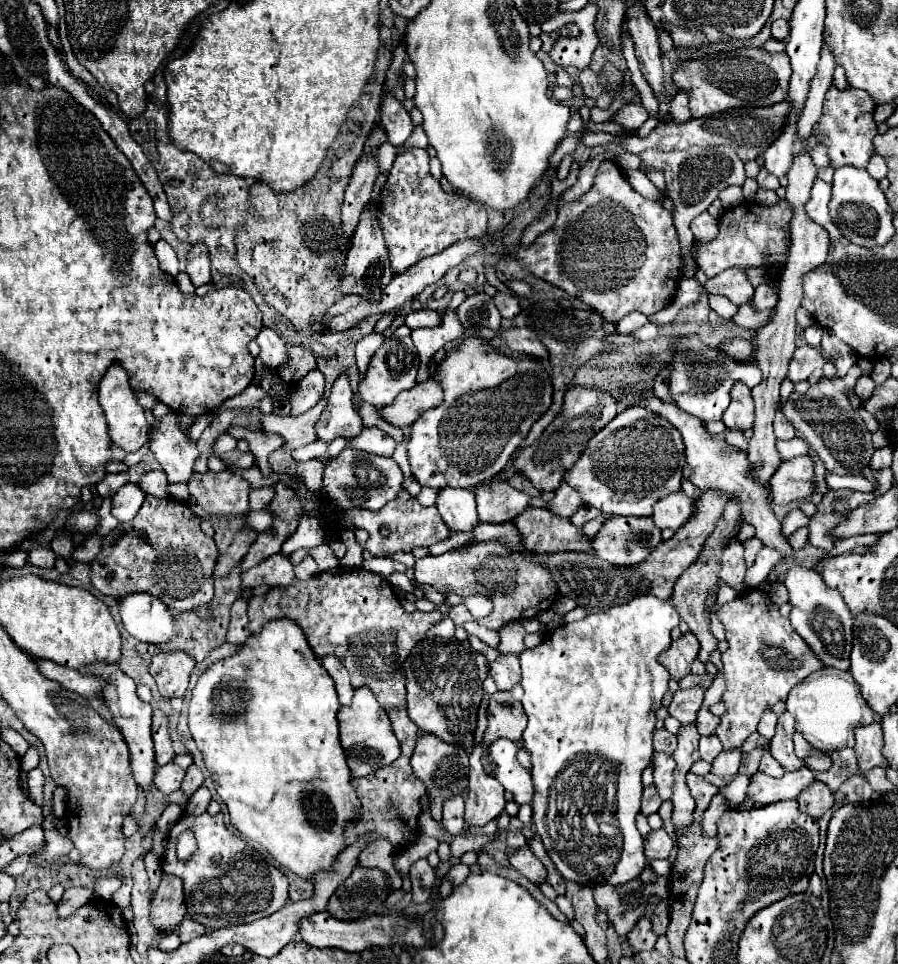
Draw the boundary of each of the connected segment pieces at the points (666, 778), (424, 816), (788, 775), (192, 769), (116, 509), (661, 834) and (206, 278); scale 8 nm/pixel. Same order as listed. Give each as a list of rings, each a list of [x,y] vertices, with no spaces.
[[[655,752],[653,754],[653,776],[655,776],[655,786],[661,794],[663,800],[671,800],[673,796],[673,770],[675,770],[675,760],[671,754],[665,752]]]
[[[428,808],[422,810],[422,812],[428,812],[428,813],[421,813],[421,815],[418,818],[418,823],[422,834],[429,837],[434,837],[441,842],[443,838],[443,831],[441,828],[441,824],[432,818]]]
[[[799,768],[795,772],[785,772],[783,778],[771,778],[767,774],[757,772],[749,784],[747,794],[759,804],[773,804],[779,800],[793,800],[799,798],[803,790],[813,784],[813,770]]]
[[[191,764],[191,766],[187,768],[187,776],[185,776],[183,784],[181,784],[185,796],[189,798],[189,796],[191,796],[191,794],[201,786],[201,784],[203,784],[203,772],[201,772],[195,764]]]
[[[125,484],[113,498],[113,510],[111,514],[115,514],[115,518],[119,518],[119,522],[129,522],[135,518],[135,514],[139,512],[143,500],[145,500],[145,492],[141,490],[139,484]]]
[[[663,828],[653,830],[651,836],[645,840],[645,854],[649,858],[669,858],[671,850],[673,850],[673,840]]]
[[[203,242],[193,244],[193,248],[189,250],[185,272],[189,274],[195,288],[211,282],[211,260],[209,260],[209,250]]]

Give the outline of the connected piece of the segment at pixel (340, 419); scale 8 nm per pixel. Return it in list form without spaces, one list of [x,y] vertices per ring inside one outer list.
[[[343,372],[333,382],[331,396],[327,398],[327,408],[323,410],[315,430],[319,440],[331,442],[337,436],[351,438],[359,434],[361,428],[363,428],[361,416],[353,406],[353,388],[349,382],[349,374]]]

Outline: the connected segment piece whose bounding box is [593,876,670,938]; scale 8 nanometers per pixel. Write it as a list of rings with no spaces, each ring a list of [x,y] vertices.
[[[655,876],[655,882],[651,886],[643,886],[639,878],[635,878],[633,882],[627,882],[625,886],[631,886],[629,894],[625,894],[627,890],[619,892],[619,888],[611,884],[601,884],[601,886],[595,886],[593,890],[597,906],[609,916],[611,924],[615,926],[621,938],[627,936],[627,932],[633,928],[637,918],[643,914],[651,894],[657,894],[661,899],[668,899],[670,896],[669,878],[665,880],[665,876]]]

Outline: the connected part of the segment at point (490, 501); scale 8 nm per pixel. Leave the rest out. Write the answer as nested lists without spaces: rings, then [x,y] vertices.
[[[493,482],[475,492],[477,512],[481,522],[503,524],[519,516],[529,508],[531,496],[519,488],[513,488],[509,482]]]

